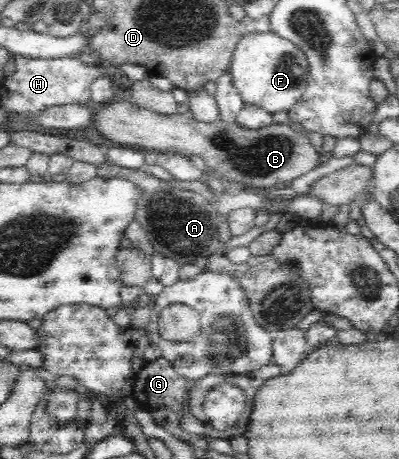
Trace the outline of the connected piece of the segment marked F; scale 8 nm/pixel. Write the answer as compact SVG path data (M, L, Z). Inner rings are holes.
M271 30L244 34L237 42L229 66L244 101L235 120L247 129L273 125L272 113L290 110L305 93L310 69L305 53Z

